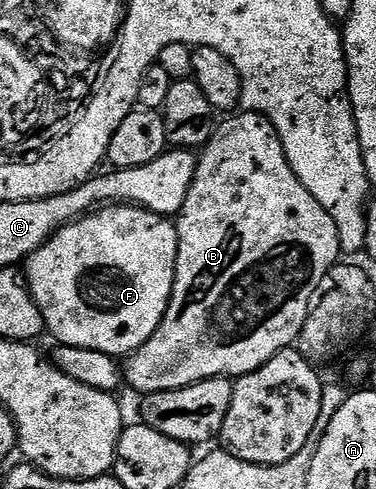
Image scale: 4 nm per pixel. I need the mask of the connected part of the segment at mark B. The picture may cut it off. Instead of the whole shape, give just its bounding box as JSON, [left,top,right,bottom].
[124,112,342,395]

